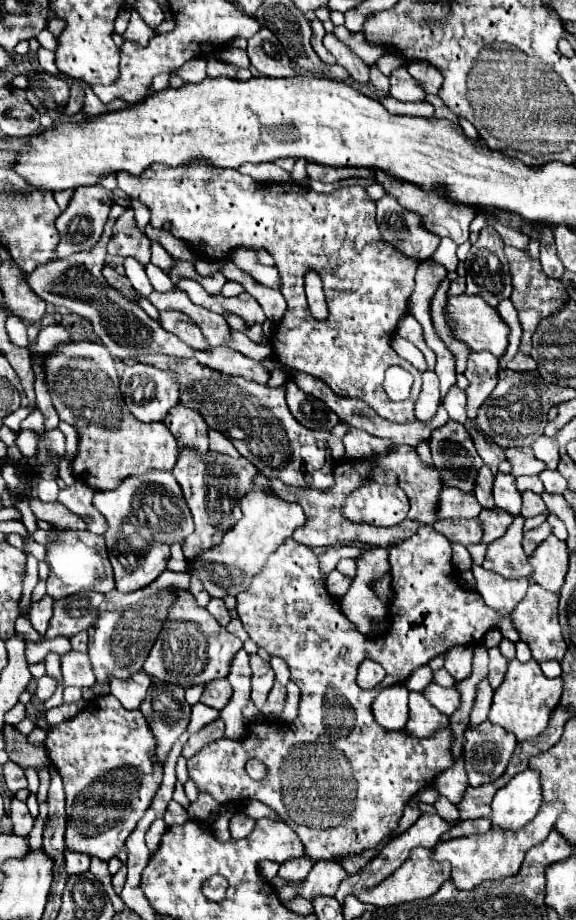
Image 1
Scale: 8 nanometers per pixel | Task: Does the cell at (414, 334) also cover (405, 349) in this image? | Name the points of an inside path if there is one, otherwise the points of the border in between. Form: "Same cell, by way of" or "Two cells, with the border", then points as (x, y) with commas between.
Two cells, with the border (397, 334), (411, 341), (422, 351), (428, 364), (429, 372)

